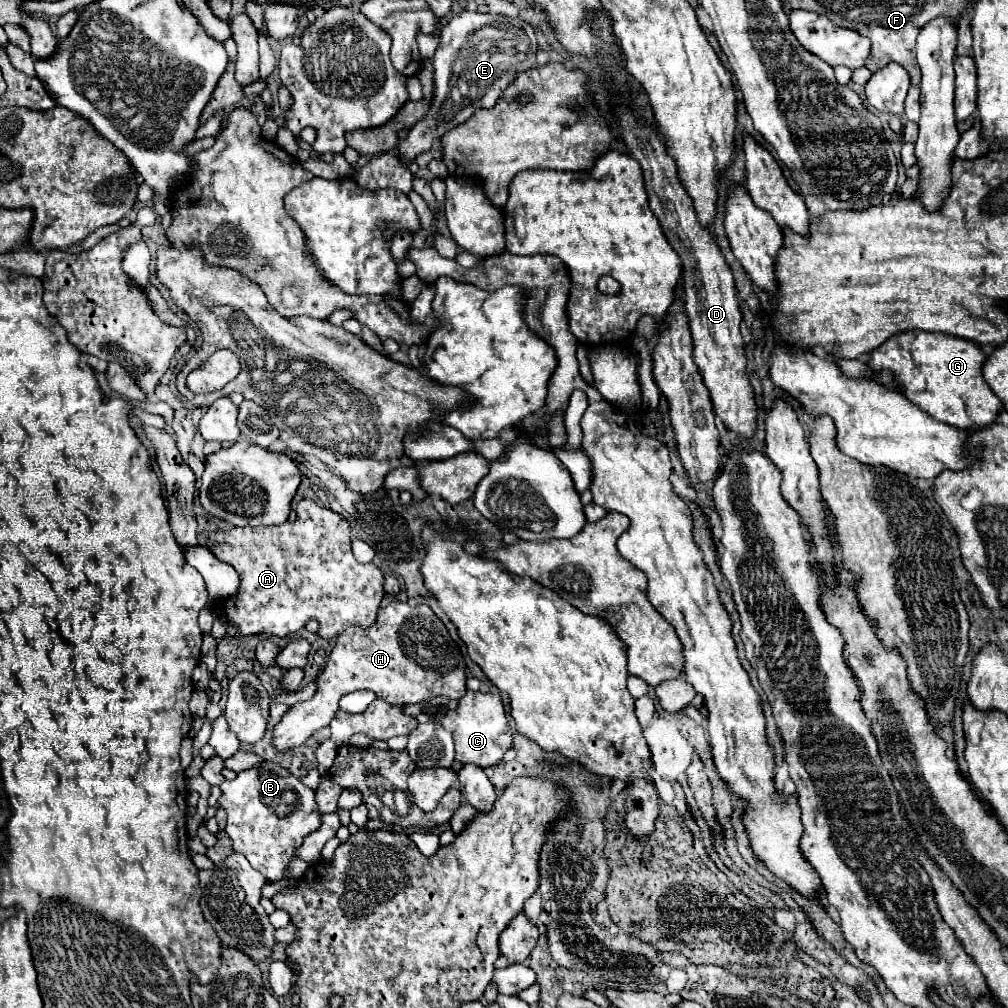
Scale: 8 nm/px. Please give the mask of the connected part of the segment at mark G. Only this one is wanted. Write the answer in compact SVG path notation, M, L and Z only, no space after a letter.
M906 332L892 336L884 346L876 348L868 356L868 364L878 370L892 370L900 384L904 384L904 396L932 418L956 426L960 430L982 430L994 424L1002 410L1002 400L990 390L982 376L986 354L976 342L954 338L948 334L930 332Z

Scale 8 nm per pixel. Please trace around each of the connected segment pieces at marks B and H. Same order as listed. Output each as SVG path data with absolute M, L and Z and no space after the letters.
M270 760L258 764L250 770L238 772L234 780L222 782L220 790L222 790L222 794L218 798L218 806L222 806L226 810L228 820L226 820L224 830L230 836L234 850L244 854L246 860L252 864L252 868L262 872L266 878L280 880L284 868L294 858L294 850L302 844L304 836L308 836L316 828L320 828L320 814L318 814L318 808L316 808L314 790L304 786L296 776L290 774L290 770L286 770L278 762L270 762Z
M392 600L390 604L382 606L378 612L376 622L372 628L348 628L338 638L330 652L330 658L322 670L322 674L316 678L316 692L306 702L296 702L290 706L290 710L282 716L280 724L272 730L274 734L274 746L278 750L290 750L300 744L304 744L314 732L328 726L338 712L338 702L342 696L356 692L356 690L372 690L380 700L386 700L394 706L406 706L406 704L424 704L436 696L446 696L452 700L460 700L466 694L466 664L462 658L462 652L458 644L450 638L446 626L440 622L440 618L430 610L426 604L408 606L406 602Z

